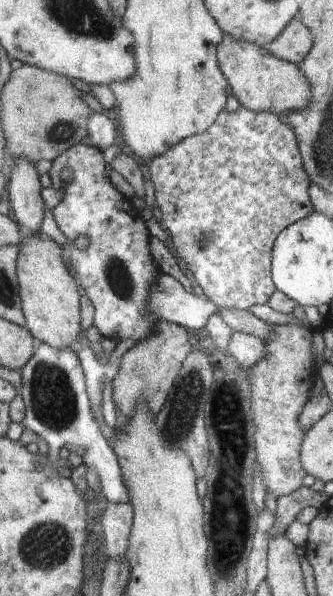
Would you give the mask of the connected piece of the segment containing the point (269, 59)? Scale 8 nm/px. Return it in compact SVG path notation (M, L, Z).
M226 35L218 46L218 61L231 83L233 96L245 109L277 114L303 111L312 98L311 84L300 66L278 59L265 47Z

